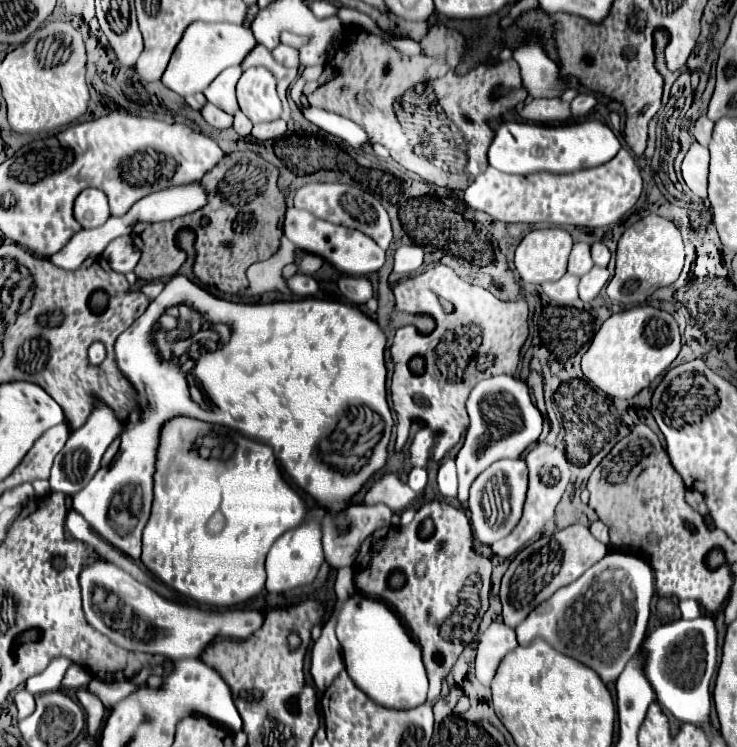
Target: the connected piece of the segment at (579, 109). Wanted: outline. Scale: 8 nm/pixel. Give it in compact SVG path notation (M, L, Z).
M580 93L572 99L570 109L574 117L586 117L594 109L594 105L596 105L596 97L592 93Z

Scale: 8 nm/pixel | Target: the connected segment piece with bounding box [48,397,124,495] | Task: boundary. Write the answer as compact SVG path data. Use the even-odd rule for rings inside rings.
M94 397L94 407L92 407L92 413L86 419L84 427L70 429L70 435L68 435L68 441L64 445L64 451L62 451L60 457L56 457L56 461L52 465L52 473L50 473L50 479L48 479L50 489L52 491L62 491L66 495L74 495L82 487L86 487L86 483L100 469L100 459L102 459L104 451L120 435L122 427L124 427L124 423L116 419L114 411L106 403L100 403L98 397Z

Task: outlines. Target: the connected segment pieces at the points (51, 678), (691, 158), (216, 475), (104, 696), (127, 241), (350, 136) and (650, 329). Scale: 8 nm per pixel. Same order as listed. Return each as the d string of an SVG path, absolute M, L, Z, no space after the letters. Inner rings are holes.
M64 657L54 659L42 673L38 673L38 675L34 675L26 681L26 689L34 695L58 689L58 685L60 685L60 681L62 681L68 667L70 667L68 659L64 659Z
M692 145L682 161L682 177L686 185L700 199L706 199L706 179L708 179L708 147Z
M178 417L168 421L160 435L154 505L142 535L142 563L166 587L192 601L212 607L234 607L264 589L264 559L268 549L282 533L304 523L308 513L304 497L282 479L272 447L222 425ZM216 511L226 517L226 527L218 535L210 535L206 533L206 523Z
M93 677L88 684L88 690L100 697L100 701L104 703L106 709L112 709L120 699L124 699L126 695L130 695L130 693L136 691L136 689L138 689L138 687L132 685L130 680L104 682Z
M124 235L124 237L118 237L114 239L108 247L106 247L106 257L110 261L110 267L114 271L120 271L120 273L128 273L136 267L136 263L140 261L140 249L132 243L132 237L130 235Z
M312 105L310 107L304 107L302 113L304 113L304 117L308 121L312 121L320 129L324 129L324 131L340 137L340 139L344 139L352 147L358 147L360 149L362 145L368 143L366 131L358 123L354 123L352 119L348 119L348 117L342 117L338 113L324 111L324 109L318 109L318 107L312 107Z
M632 307L620 313L614 313L610 319L602 323L598 333L594 335L588 351L582 355L582 371L586 381L604 391L608 397L632 399L644 387L648 387L662 371L670 367L670 363L680 353L680 331L676 319L654 307ZM644 327L644 333L638 333ZM658 339L658 341L652 341Z

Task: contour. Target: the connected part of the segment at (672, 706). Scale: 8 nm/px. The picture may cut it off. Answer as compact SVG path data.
M710 615L696 619L676 619L654 629L640 651L644 653L644 673L650 679L658 703L666 707L678 721L706 723L710 719L710 679L716 671L718 629Z

